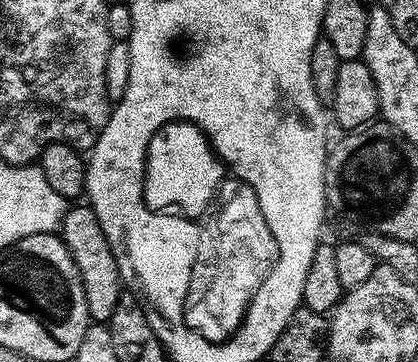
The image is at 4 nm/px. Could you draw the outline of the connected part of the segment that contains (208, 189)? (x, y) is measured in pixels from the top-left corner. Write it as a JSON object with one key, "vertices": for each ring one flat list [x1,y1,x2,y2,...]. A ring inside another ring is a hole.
{"vertices":[[172,115,169,123,157,123,153,131,149,131,149,139,145,139,145,151,141,151,141,195,143,205,149,211,159,211,171,215,180,215,196,220,209,207,209,202,218,194,217,186,221,178,227,175,227,168,213,150,213,135,205,131,205,127,197,125,197,119,189,119,189,115]]}

